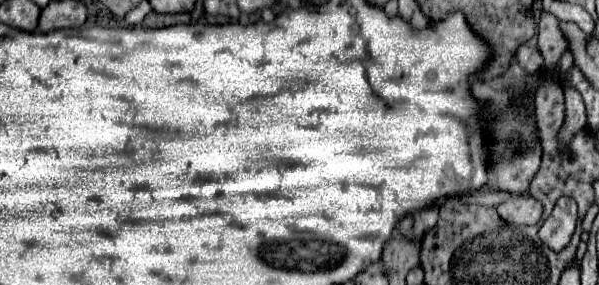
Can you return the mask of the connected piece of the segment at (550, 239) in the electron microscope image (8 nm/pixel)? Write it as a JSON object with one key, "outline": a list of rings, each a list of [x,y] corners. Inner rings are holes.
{"outline":[[[561,197],[549,219],[541,225],[539,237],[543,245],[547,245],[551,251],[561,251],[569,245],[575,225],[577,225],[577,203],[569,197]]]}

